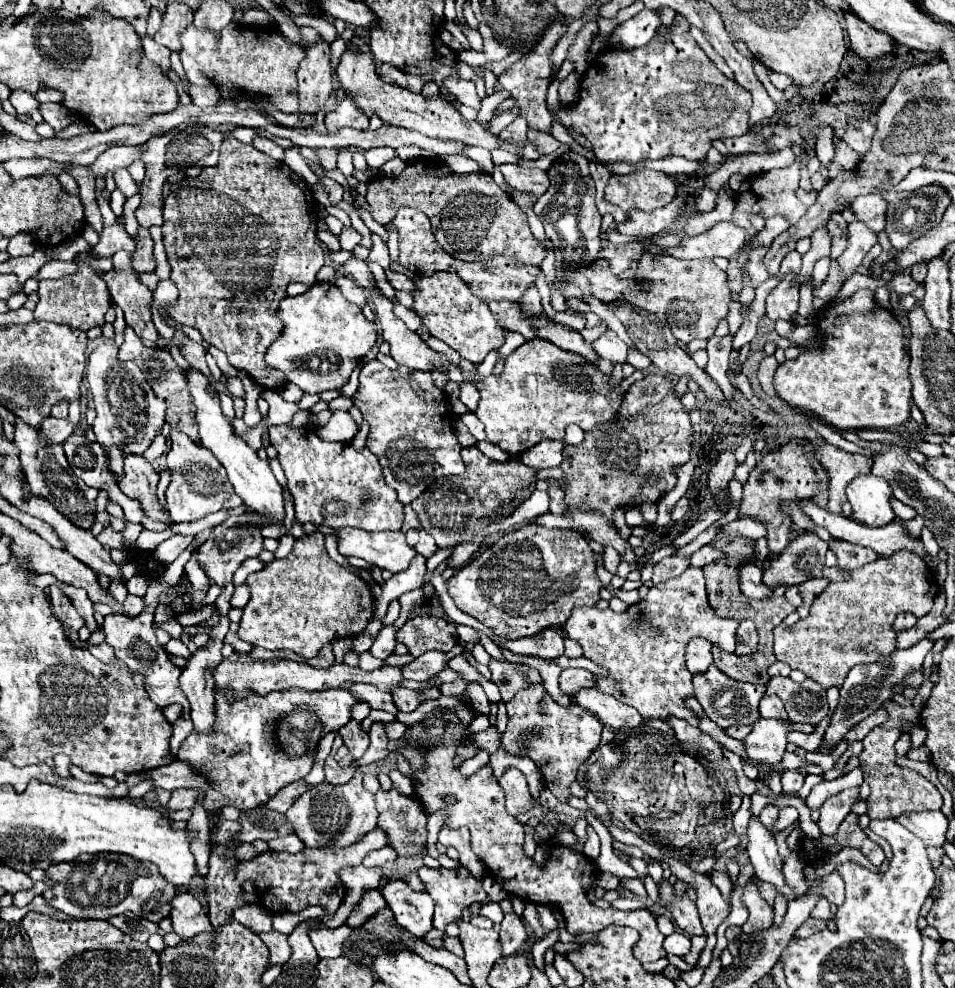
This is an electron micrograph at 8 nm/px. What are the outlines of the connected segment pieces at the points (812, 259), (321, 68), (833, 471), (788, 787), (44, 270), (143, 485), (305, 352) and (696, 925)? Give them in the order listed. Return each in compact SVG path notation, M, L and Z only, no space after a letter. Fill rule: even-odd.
M818 229L811 236L811 248L803 255L802 268L795 277L795 283L800 286L812 276L814 265L817 260L829 257L831 251L831 240L826 229Z
M325 39L313 41L305 47L305 59L299 63L299 97L301 113L317 113L333 91L333 77L329 65L329 43Z
M821 447L821 451L817 453L821 465L827 469L829 473L829 497L827 509L831 513L841 514L842 505L847 500L845 487L851 483L853 477L865 475L869 473L869 467L873 465L869 457L865 455L857 455L857 453L847 453L839 447Z
M787 769L783 771L781 781L783 781L783 793L797 793L803 787L805 775L799 769Z
M51 261L39 269L35 279L63 279L73 273L77 273L77 265L73 261Z
M123 453L123 475L117 483L119 489L127 497L139 499L151 519L169 521L169 517L161 509L157 495L155 495L157 483L159 483L159 475L143 455Z
M329 281L315 283L303 295L281 299L277 317L283 323L283 331L269 345L265 363L283 371L287 381L295 383L303 393L341 389L377 341L377 325L369 321L355 303L347 301L341 289ZM311 357L319 357L311 363L313 367L309 365Z
M661 879L659 883L659 899L667 905L679 929L683 929L687 935L705 935L695 901L691 901L685 893L677 895L673 883L667 879Z

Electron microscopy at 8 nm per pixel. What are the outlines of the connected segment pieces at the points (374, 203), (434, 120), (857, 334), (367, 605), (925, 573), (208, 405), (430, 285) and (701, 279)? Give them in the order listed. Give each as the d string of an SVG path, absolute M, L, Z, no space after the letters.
M417 159L407 163L403 173L397 177L371 179L365 199L371 205L373 219L381 225L391 221L401 207L415 207L423 211L431 221L437 243L457 259L483 261L493 253L517 257L525 265L541 265L545 259L545 247L535 241L527 215L495 185L489 173L477 171L459 175L447 165Z
M353 43L345 45L345 51L343 51L343 55L339 59L339 65L337 65L337 77L339 77L341 87L347 93L351 93L351 97L355 97L359 101L357 107L361 107L361 111L365 111L365 115L371 117L373 113L377 113L389 125L415 129L423 135L437 137L437 139L449 139L449 141L461 141L461 143L477 145L477 147L483 147L483 149L489 149L489 151L491 149L501 149L501 145L505 143L499 135L489 133L477 121L463 119L457 105L449 103L441 95L423 97L419 93L411 93L409 89L387 85L375 71L375 57L367 51L357 49Z
M859 289L843 303L829 303L823 311L815 313L817 329L825 335L821 345L803 351L797 359L785 359L779 363L773 385L777 395L803 413L811 413L835 431L859 431L859 429L889 429L911 421L911 383L907 377L909 351L903 345L905 329L889 309L883 309L875 301L875 293Z
M309 533L297 539L285 559L275 559L247 577L251 601L243 609L237 635L253 647L267 651L291 649L303 659L313 659L335 639L355 637L373 619L369 583L357 573L335 563L325 551L325 535Z
M899 549L893 555L877 555L875 561L855 569L849 579L843 579L839 569L825 567L823 575L831 581L821 595L815 597L807 619L799 619L793 627L775 627L775 657L801 669L815 679L823 689L831 685L841 687L845 675L857 663L873 663L879 655L895 649L897 635L893 633L893 615L909 611L923 617L933 607L937 581L921 555Z
M195 367L183 369L183 375L185 375L185 379L187 379L187 387L189 387L189 393L191 393L191 397L193 397L195 421L197 421L197 425L199 425L201 445L207 447L209 451L213 451L213 455L219 459L219 463L227 469L227 475L229 475L229 481L231 481L235 493L243 499L243 503L245 503L251 511L257 511L257 513L269 517L271 523L283 525L283 517L285 517L285 511L283 511L283 493L281 493L281 485L277 483L277 479L275 479L273 473L271 473L269 463L263 461L263 459L259 459L257 453L235 433L231 421L223 415L219 397L215 397L215 395L209 391L209 387L211 387L209 377L205 377L205 375L203 375L199 369L195 369Z
M437 271L433 275L415 273L413 283L415 283L415 289L411 291L415 299L413 311L423 319L423 325L429 329L433 337L447 343L463 359L471 363L481 363L491 349L499 349L503 345L507 331L501 325L497 325L487 301L471 293L471 287L463 279L459 279L457 273L449 271Z
M645 251L635 269L635 279L615 277L607 259L595 261L587 271L587 277L591 283L591 295L595 299L601 299L605 303L625 299L633 307L657 315L683 343L689 343L693 339L709 339L717 323L727 315L727 303L731 299L727 273L721 271L711 259L683 261L671 255Z

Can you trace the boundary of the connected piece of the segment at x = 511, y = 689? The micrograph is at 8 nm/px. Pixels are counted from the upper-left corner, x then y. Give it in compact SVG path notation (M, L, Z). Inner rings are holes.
M489 661L489 669L493 673L493 683L501 691L501 699L509 701L519 689L527 687L527 681L541 681L539 671L527 665L515 665L507 661Z

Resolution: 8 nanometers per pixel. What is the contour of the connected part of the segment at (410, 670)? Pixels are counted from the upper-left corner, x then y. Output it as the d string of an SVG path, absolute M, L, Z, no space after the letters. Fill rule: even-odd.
M429 651L421 657L417 657L415 661L411 661L409 665L403 667L405 671L405 679L413 679L413 681L425 681L429 675L437 675L439 671L443 671L447 667L447 653L443 651Z

